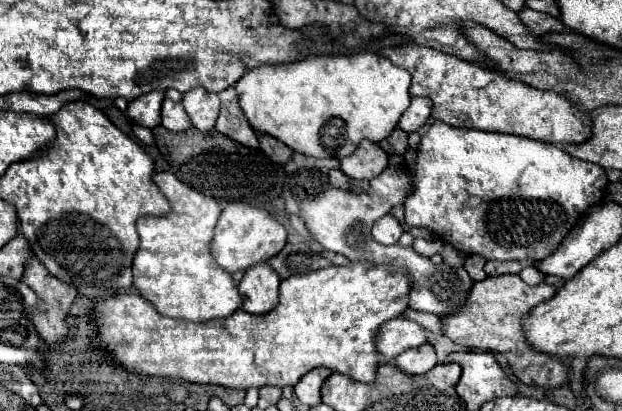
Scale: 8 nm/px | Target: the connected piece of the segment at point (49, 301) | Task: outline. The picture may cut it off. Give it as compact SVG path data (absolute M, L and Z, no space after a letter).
M31 256L25 264L21 282L27 284L41 300L33 324L47 344L59 344L67 336L65 318L77 296L77 288L51 276L37 256Z

